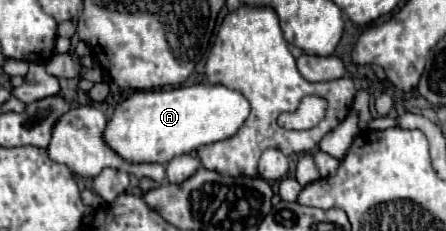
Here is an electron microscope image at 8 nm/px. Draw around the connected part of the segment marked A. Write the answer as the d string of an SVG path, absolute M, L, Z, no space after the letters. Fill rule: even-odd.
M192 84L170 90L136 92L114 110L106 126L106 144L130 162L168 164L174 156L196 152L200 146L232 138L246 122L250 104L238 90L222 84Z

